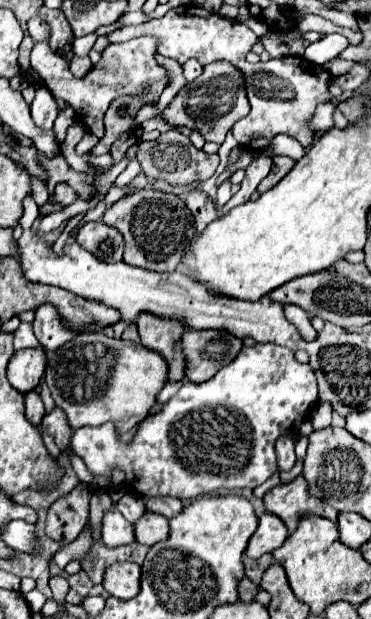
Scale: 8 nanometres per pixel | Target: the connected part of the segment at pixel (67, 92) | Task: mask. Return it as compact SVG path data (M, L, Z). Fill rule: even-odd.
M34 16L28 20L28 34L34 40L30 62L32 62L32 68L44 80L44 86L56 98L68 100L68 104L72 104L76 116L82 118L84 124L90 128L90 132L98 138L104 136L102 118L112 100L116 100L120 96L140 96L142 104L156 106L162 90L170 82L166 68L162 64L158 64L158 60L156 60L160 40L156 40L154 36L142 36L142 38L134 38L134 40L128 40L122 44L108 44L106 50L102 52L100 62L94 64L92 70L88 74L84 74L82 78L74 78L68 68L68 62L52 52L48 43L50 26L42 18Z

